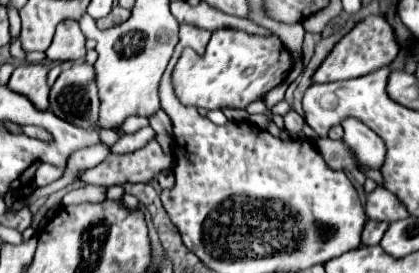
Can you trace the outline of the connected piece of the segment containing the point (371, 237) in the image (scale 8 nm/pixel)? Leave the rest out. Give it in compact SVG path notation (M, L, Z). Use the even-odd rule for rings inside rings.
M369 220L363 228L363 244L367 246L375 246L379 244L379 240L383 238L383 234L387 232L389 228L389 222L375 222L375 220Z

